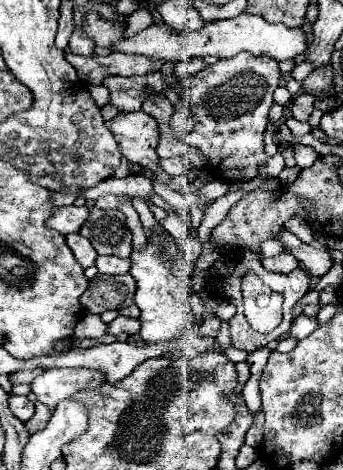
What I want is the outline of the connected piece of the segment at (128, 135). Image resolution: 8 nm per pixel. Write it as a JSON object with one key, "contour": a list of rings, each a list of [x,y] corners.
{"contour":[[[143,111],[119,113],[115,119],[107,121],[105,125],[107,125],[107,129],[111,129],[115,133],[119,149],[129,161],[135,161],[135,163],[155,171],[163,183],[171,185],[169,183],[171,177],[165,175],[157,167],[159,159],[155,155],[155,149],[159,145],[159,127],[157,127],[155,119],[151,119]]]}

